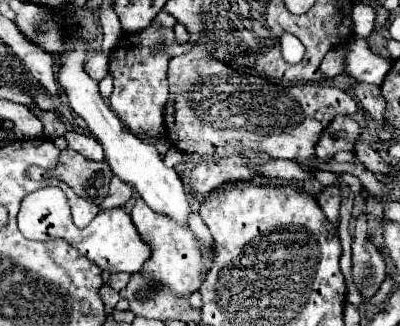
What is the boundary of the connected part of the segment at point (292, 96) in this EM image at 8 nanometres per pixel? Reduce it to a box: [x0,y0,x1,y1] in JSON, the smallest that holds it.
[164,45,358,187]

